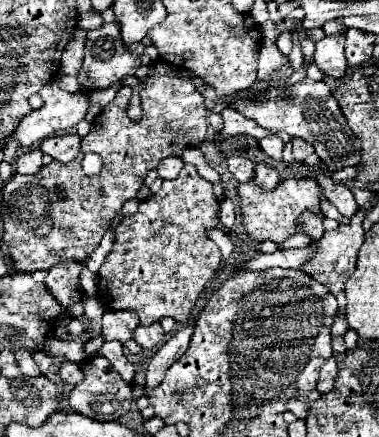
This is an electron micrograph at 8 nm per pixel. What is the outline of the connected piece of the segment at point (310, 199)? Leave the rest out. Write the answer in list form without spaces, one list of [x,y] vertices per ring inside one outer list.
[[[292,176],[292,178],[282,180],[272,190],[262,190],[256,182],[240,182],[236,190],[240,196],[240,212],[242,212],[242,222],[244,222],[246,232],[258,242],[264,242],[264,240],[282,242],[288,236],[296,234],[294,222],[304,210],[320,212],[318,192],[322,190],[322,186],[314,178],[316,176],[308,176],[308,178]]]

